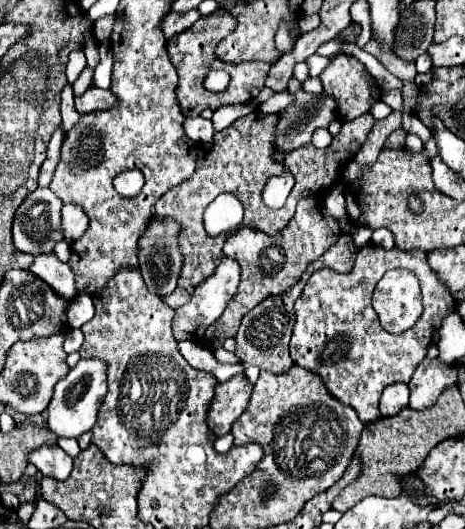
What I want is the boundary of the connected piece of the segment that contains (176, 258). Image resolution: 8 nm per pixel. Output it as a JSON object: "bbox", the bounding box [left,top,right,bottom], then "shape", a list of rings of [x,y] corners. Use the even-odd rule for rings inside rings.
{"bbox":[140,217,182,297],"shape":[[[152,217],[146,235],[142,235],[140,273],[150,293],[166,297],[176,289],[182,255],[178,251],[176,235],[180,227],[176,221],[158,221]]]}

